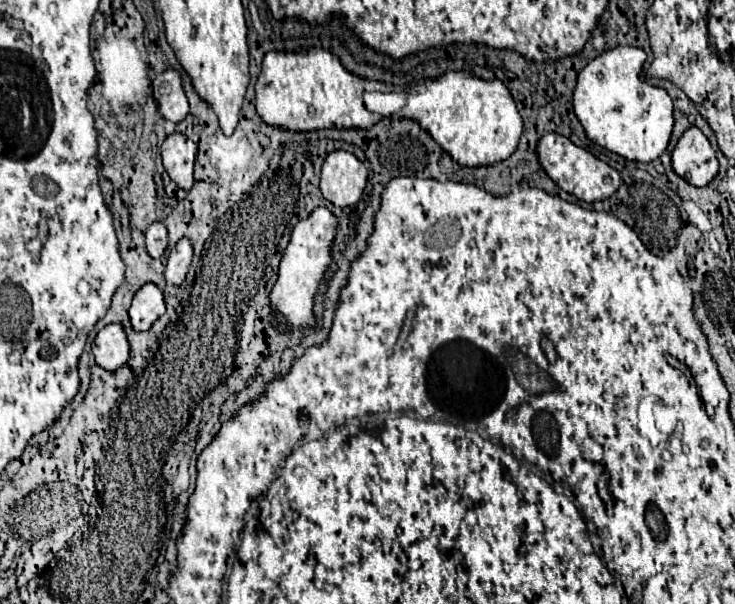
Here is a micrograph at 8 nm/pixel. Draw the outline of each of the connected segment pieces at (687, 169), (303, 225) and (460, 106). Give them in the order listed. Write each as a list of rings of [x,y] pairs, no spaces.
[[[690,127],[672,151],[672,167],[684,177],[690,173],[694,187],[706,187],[718,175],[718,159],[710,141],[698,127]]]
[[[318,207],[312,211],[308,219],[300,221],[292,231],[290,243],[282,255],[282,263],[278,269],[278,281],[270,293],[272,309],[282,313],[290,327],[314,325],[314,319],[312,319],[314,293],[318,283],[324,277],[326,267],[330,265],[330,243],[332,243],[336,225],[338,225],[338,219],[326,207]]]
[[[446,73],[438,81],[428,81],[424,91],[408,91],[406,105],[398,111],[396,119],[412,119],[462,167],[494,165],[508,159],[518,147],[522,135],[522,117],[514,105],[514,99],[502,81],[482,81],[470,73]]]

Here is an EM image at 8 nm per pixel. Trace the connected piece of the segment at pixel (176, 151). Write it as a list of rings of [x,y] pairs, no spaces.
[[[174,133],[166,137],[166,141],[160,147],[164,169],[168,171],[170,179],[180,187],[190,191],[194,183],[194,157],[196,157],[196,145],[182,133]]]

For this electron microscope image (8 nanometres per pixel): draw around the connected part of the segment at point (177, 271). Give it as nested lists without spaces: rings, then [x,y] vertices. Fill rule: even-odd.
[[[180,239],[168,255],[168,263],[164,269],[166,283],[168,285],[180,285],[186,279],[190,261],[192,261],[192,245],[188,239]]]

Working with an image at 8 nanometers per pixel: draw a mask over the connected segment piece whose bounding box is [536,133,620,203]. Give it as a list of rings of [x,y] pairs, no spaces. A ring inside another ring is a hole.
[[[546,133],[540,137],[538,147],[538,161],[542,165],[542,169],[546,171],[546,175],[566,193],[582,199],[582,201],[600,201],[610,197],[618,187],[620,187],[620,175],[616,169],[612,169],[610,165],[606,165],[604,161],[596,159],[592,153],[588,153],[582,147],[576,147],[568,137],[560,135],[560,133]]]

